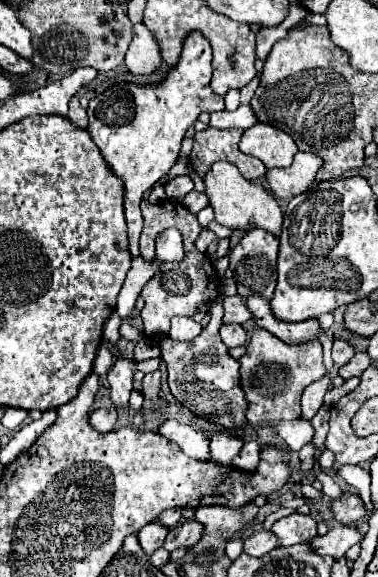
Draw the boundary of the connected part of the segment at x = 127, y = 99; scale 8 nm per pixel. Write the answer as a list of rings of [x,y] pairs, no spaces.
[[[193,32],[191,36],[187,36],[187,40],[183,44],[179,64],[175,68],[171,68],[165,82],[161,82],[157,86],[117,84],[117,86],[107,88],[103,94],[99,94],[97,98],[93,98],[89,102],[89,108],[87,108],[89,126],[87,126],[87,130],[93,138],[93,142],[97,144],[101,156],[105,158],[107,166],[111,168],[111,172],[115,176],[119,176],[119,180],[123,180],[125,218],[127,218],[127,228],[129,228],[129,252],[131,252],[131,256],[139,256],[139,234],[143,230],[143,218],[141,218],[139,204],[141,204],[143,194],[149,188],[153,188],[153,184],[157,184],[171,170],[171,166],[177,162],[179,150],[181,150],[181,140],[185,138],[185,132],[189,130],[189,126],[193,126],[197,116],[201,112],[225,110],[223,96],[219,96],[211,90],[209,80],[211,80],[211,46],[203,36],[199,36],[199,32]]]

